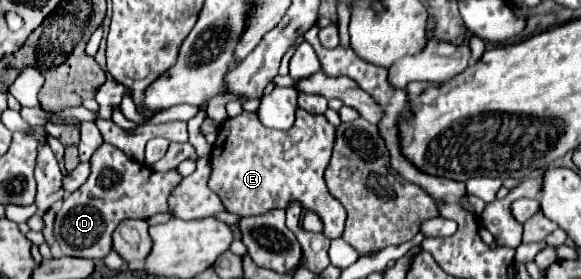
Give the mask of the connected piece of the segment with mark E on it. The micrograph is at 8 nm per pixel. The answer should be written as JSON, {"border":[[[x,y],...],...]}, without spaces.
{"border":[[[303,109],[297,111],[297,121],[289,131],[275,131],[259,123],[257,113],[241,113],[233,119],[225,119],[219,127],[219,137],[211,151],[211,179],[209,187],[215,191],[229,213],[243,217],[263,215],[271,209],[287,209],[289,203],[299,203],[303,211],[313,211],[323,221],[323,235],[327,239],[339,239],[345,229],[345,209],[331,197],[323,173],[331,159],[331,149],[335,141],[335,127],[325,119],[325,115],[311,115]]]}

